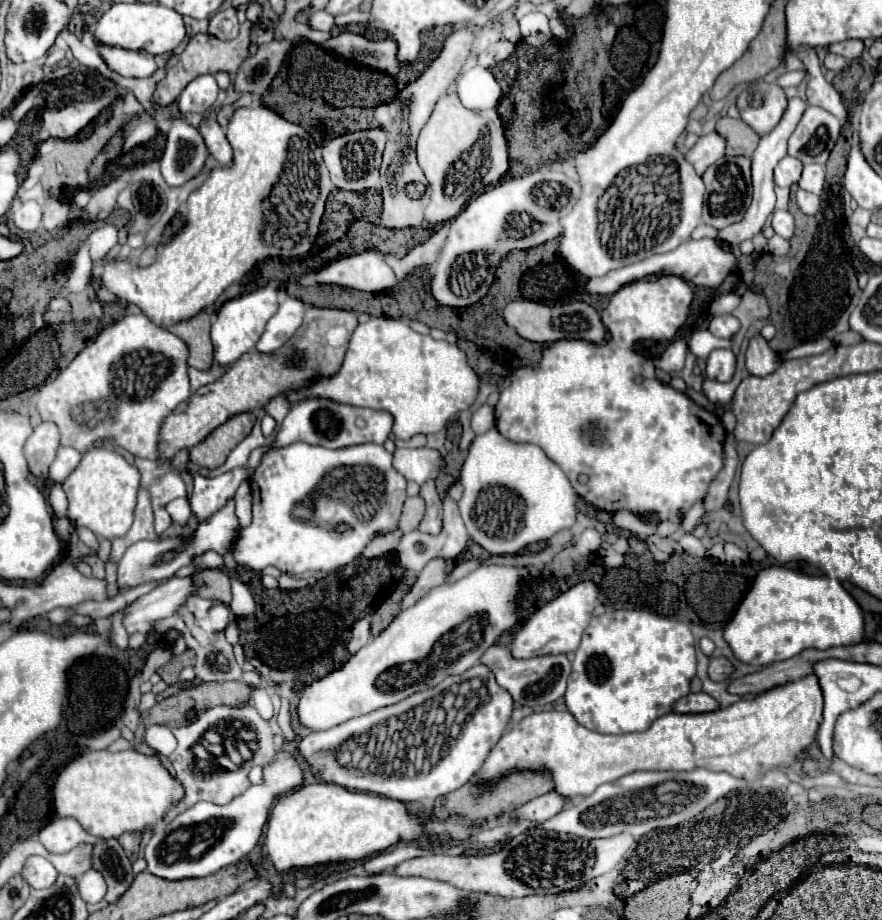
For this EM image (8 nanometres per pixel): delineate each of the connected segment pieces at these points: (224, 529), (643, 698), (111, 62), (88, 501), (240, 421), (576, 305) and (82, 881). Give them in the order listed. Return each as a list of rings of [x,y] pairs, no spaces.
[[[229,500],[221,510],[211,514],[207,520],[201,520],[195,534],[191,538],[157,538],[157,540],[141,540],[125,552],[125,556],[119,560],[117,570],[117,584],[125,588],[135,588],[139,584],[145,584],[149,580],[163,580],[173,576],[179,568],[193,564],[193,560],[209,550],[217,554],[229,554],[235,548],[235,542],[241,534],[239,520],[235,516],[235,502]]]
[[[615,610],[589,622],[581,646],[575,652],[573,672],[565,692],[567,708],[579,724],[601,734],[643,732],[653,720],[669,714],[673,704],[689,694],[691,680],[697,672],[695,642],[691,628],[675,618],[659,616],[647,610]]]
[[[95,42],[95,48],[103,62],[117,74],[127,78],[149,78],[155,70],[155,58],[143,50],[125,50],[117,46],[105,46]]]
[[[93,448],[85,452],[79,466],[63,482],[69,498],[69,520],[75,526],[87,526],[99,538],[123,536],[133,524],[133,510],[137,504],[141,474],[135,464],[129,464],[119,452],[109,448]]]
[[[241,412],[231,416],[225,424],[217,426],[203,442],[191,448],[191,462],[195,466],[217,468],[225,462],[227,454],[251,432],[255,424],[255,414]]]
[[[515,300],[503,308],[503,318],[523,338],[527,338],[531,342],[543,342],[543,344],[565,340],[565,338],[601,344],[605,340],[605,332],[607,332],[601,318],[597,318],[597,310],[585,302],[539,304],[539,302],[531,302],[531,300]]]
[[[89,868],[81,878],[77,878],[77,886],[81,890],[81,898],[85,898],[87,904],[101,902],[107,892],[107,882],[97,868]]]

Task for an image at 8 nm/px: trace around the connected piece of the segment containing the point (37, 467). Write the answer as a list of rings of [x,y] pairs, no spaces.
[[[41,422],[25,444],[29,470],[37,478],[47,478],[47,470],[59,448],[59,430],[53,422]]]

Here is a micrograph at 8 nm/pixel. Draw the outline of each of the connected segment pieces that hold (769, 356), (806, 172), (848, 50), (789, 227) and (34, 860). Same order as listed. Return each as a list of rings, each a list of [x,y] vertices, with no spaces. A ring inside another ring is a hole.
[[[757,336],[751,340],[749,348],[747,348],[747,362],[745,362],[745,370],[751,376],[767,376],[771,372],[777,370],[779,366],[779,358],[777,354],[769,348],[769,344]]]
[[[805,164],[799,186],[807,192],[821,194],[823,184],[825,184],[825,166],[823,164]]]
[[[843,40],[843,42],[831,44],[831,46],[829,46],[829,52],[841,54],[841,56],[845,56],[847,60],[855,60],[855,58],[861,56],[863,48],[865,48],[863,40]]]
[[[775,210],[773,212],[773,230],[777,236],[791,240],[793,236],[793,216],[787,210]]]
[[[29,856],[21,868],[21,876],[31,888],[47,888],[53,886],[57,878],[57,870],[47,858]]]

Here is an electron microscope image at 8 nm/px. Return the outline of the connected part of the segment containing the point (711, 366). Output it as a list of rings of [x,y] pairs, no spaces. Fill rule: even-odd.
[[[713,350],[707,358],[705,376],[717,382],[729,382],[735,374],[735,354],[733,350]]]

